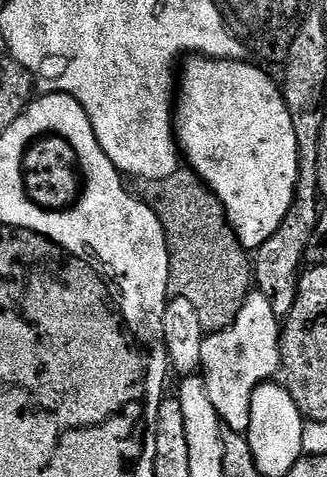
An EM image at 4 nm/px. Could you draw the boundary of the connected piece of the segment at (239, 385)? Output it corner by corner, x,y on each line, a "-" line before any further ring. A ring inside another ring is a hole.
252,292
244,300
234,323
226,330
210,332
202,339
202,365
200,377
206,383
206,392
223,427
245,435
249,428
249,413
252,412
252,394
258,385
269,383
279,373
282,365
280,319
263,294

